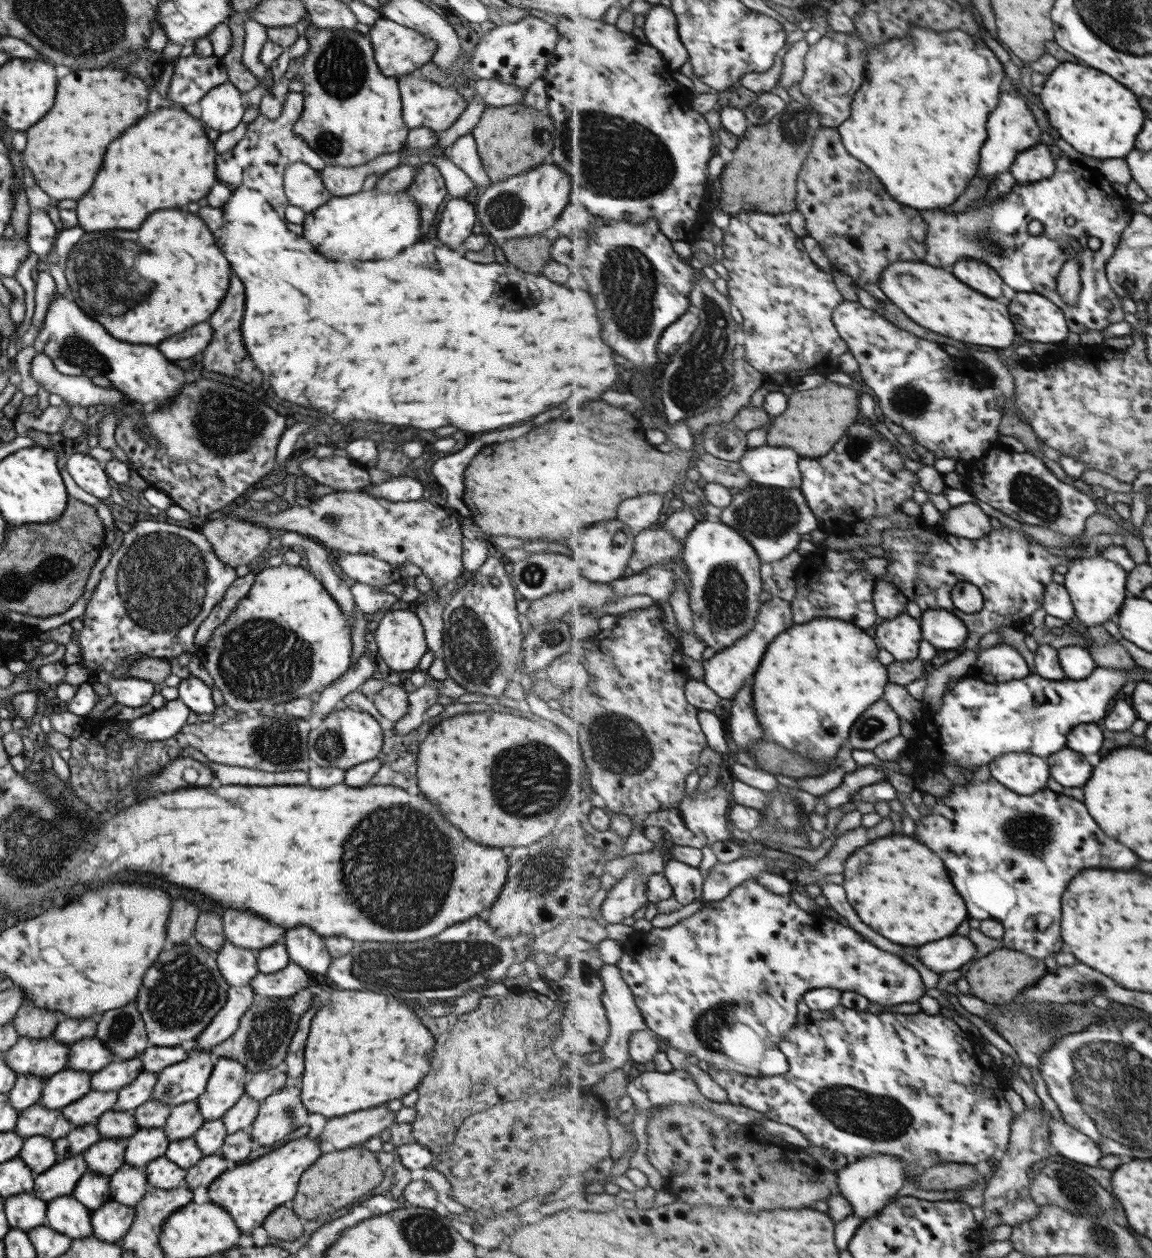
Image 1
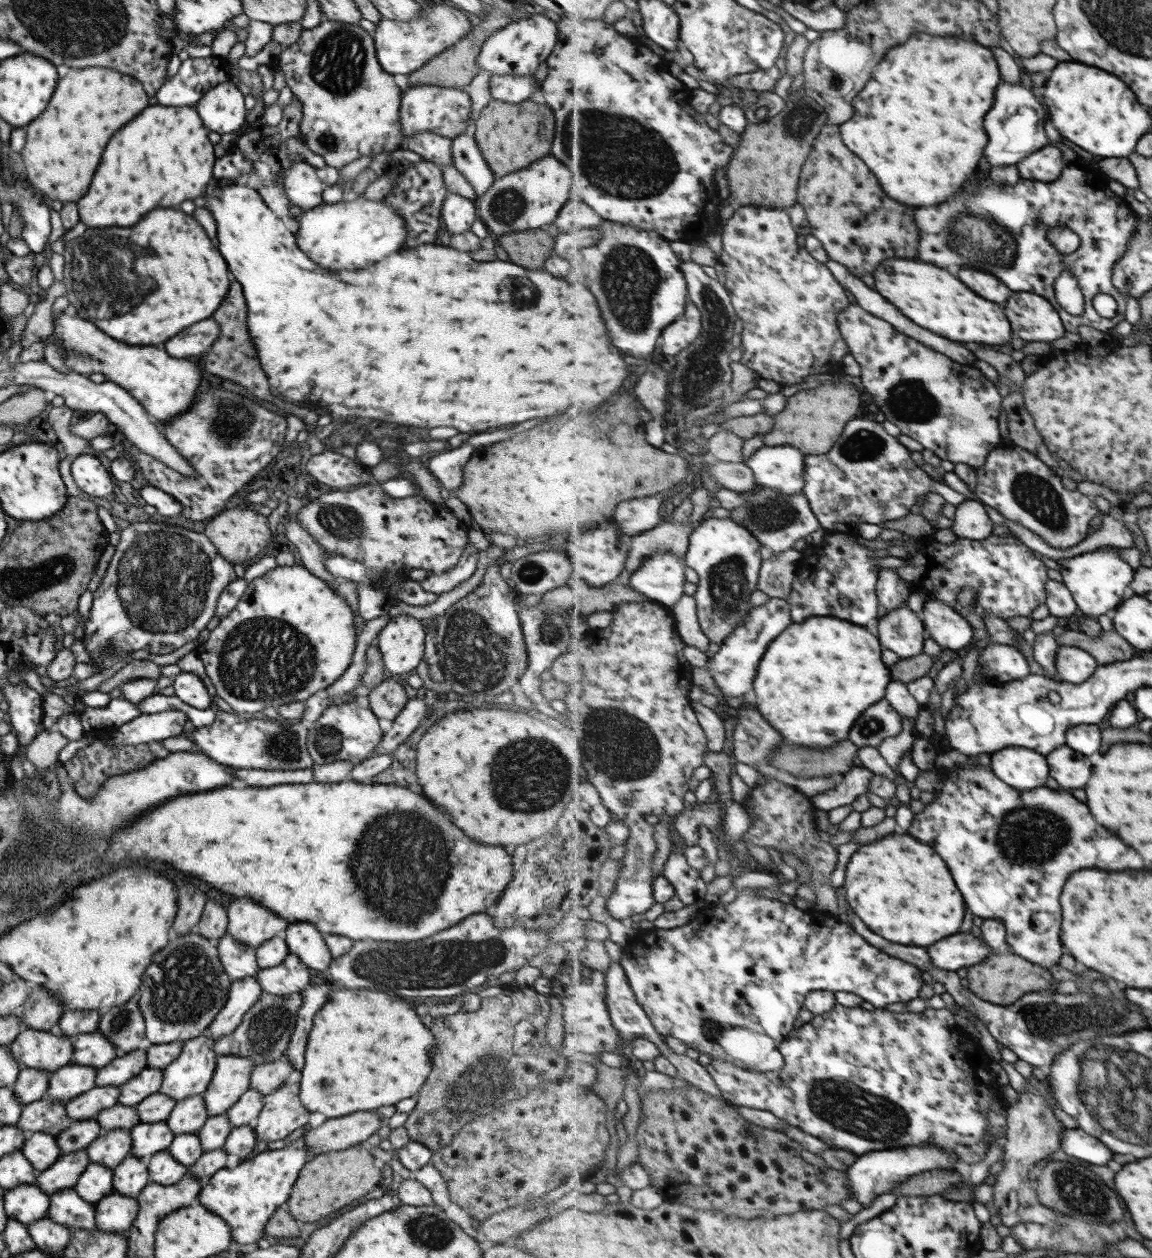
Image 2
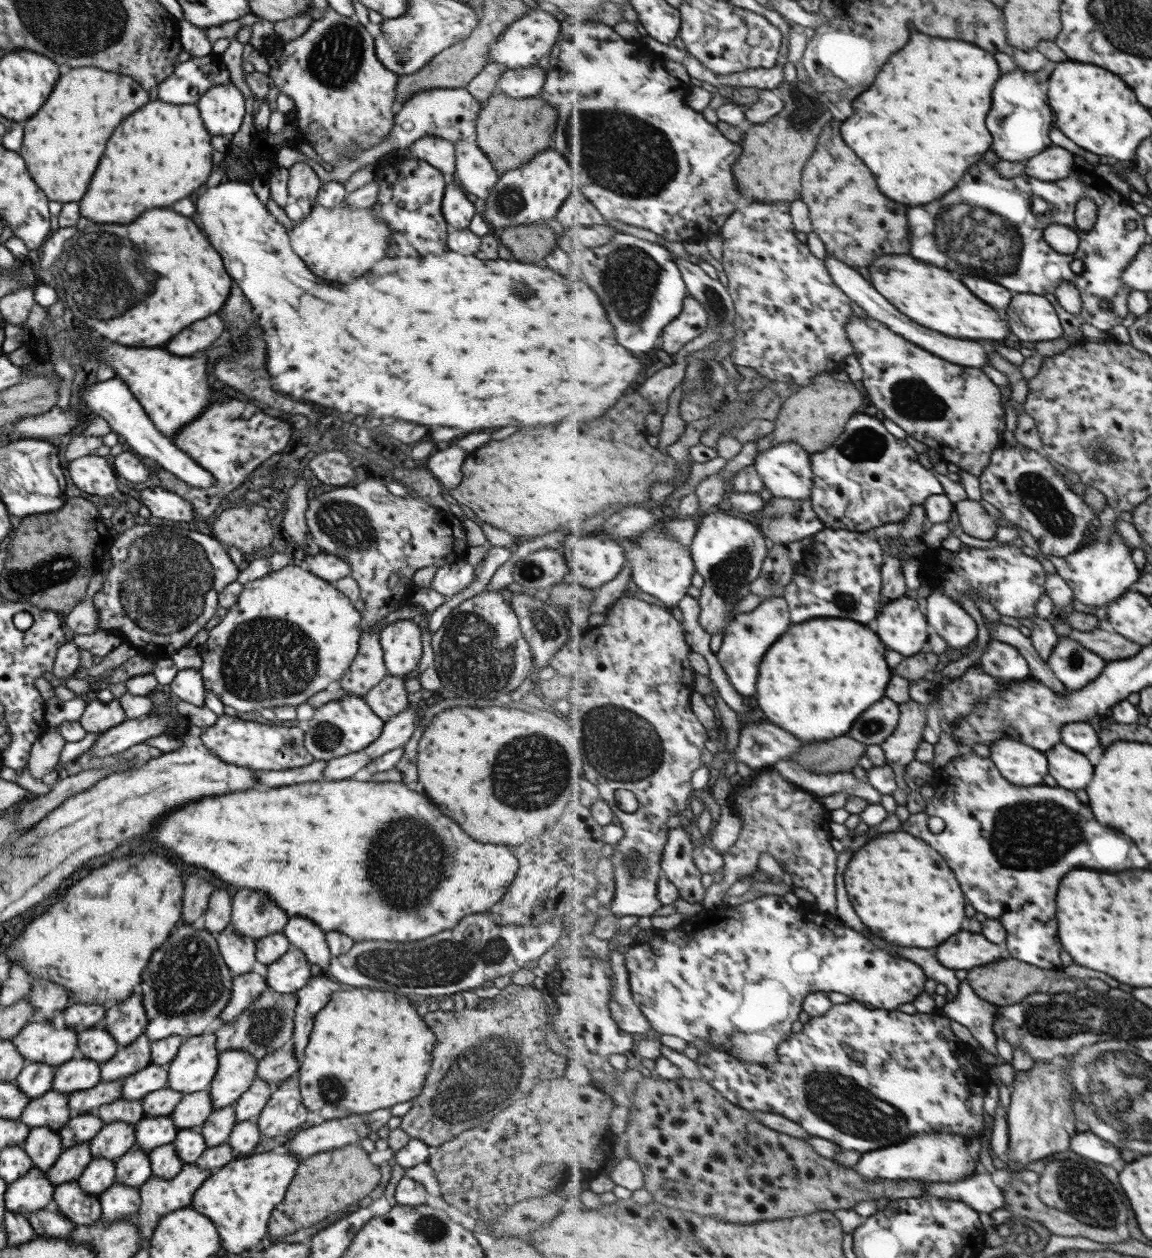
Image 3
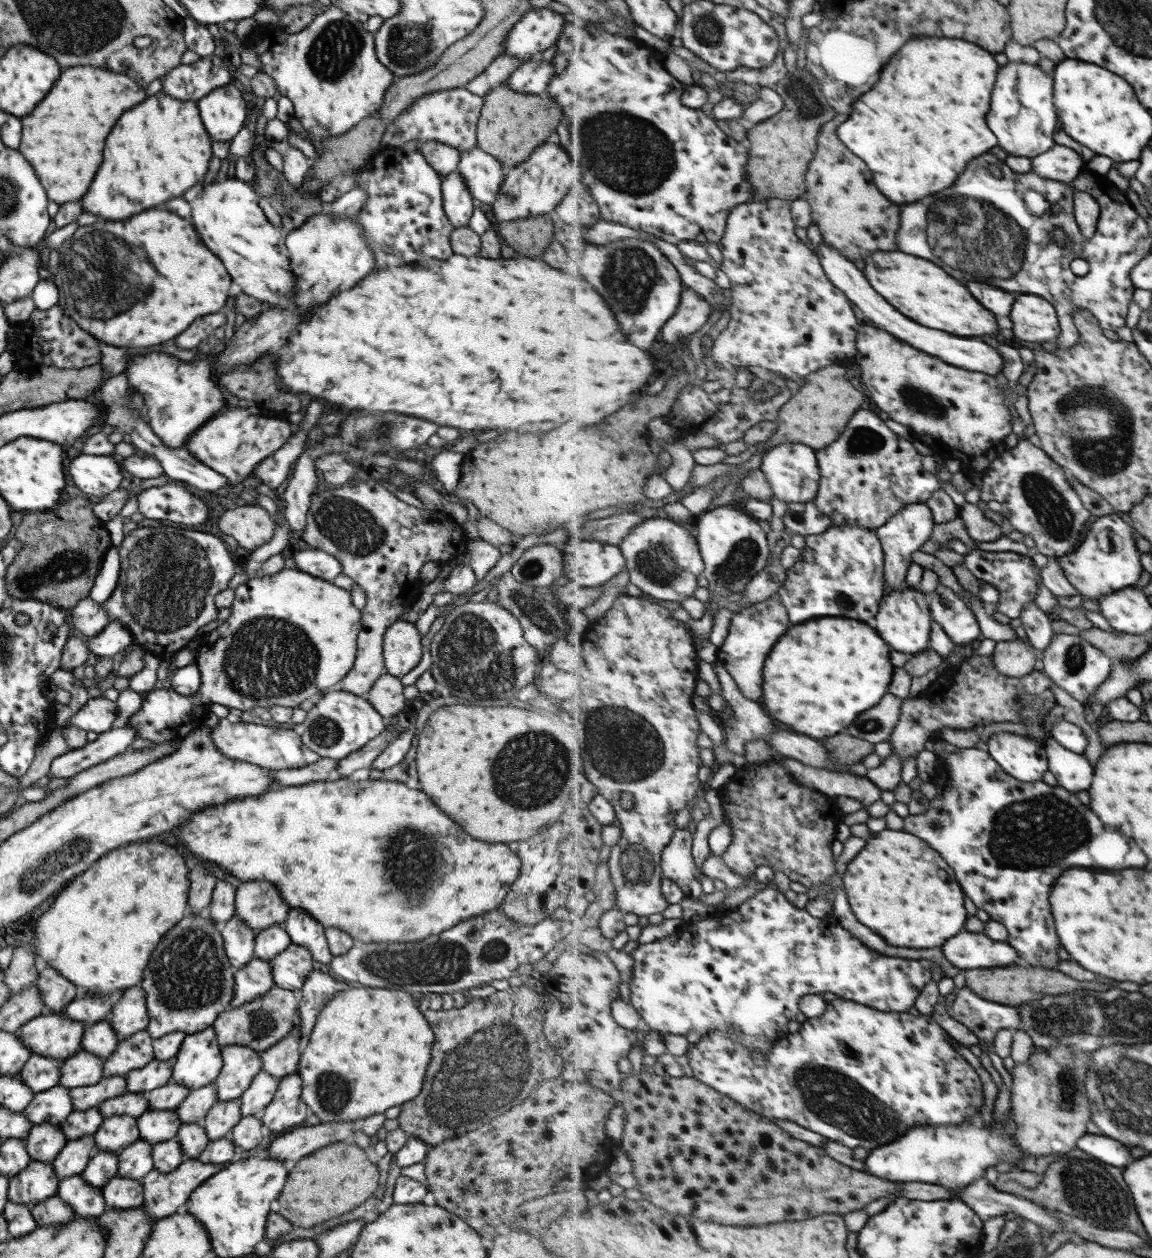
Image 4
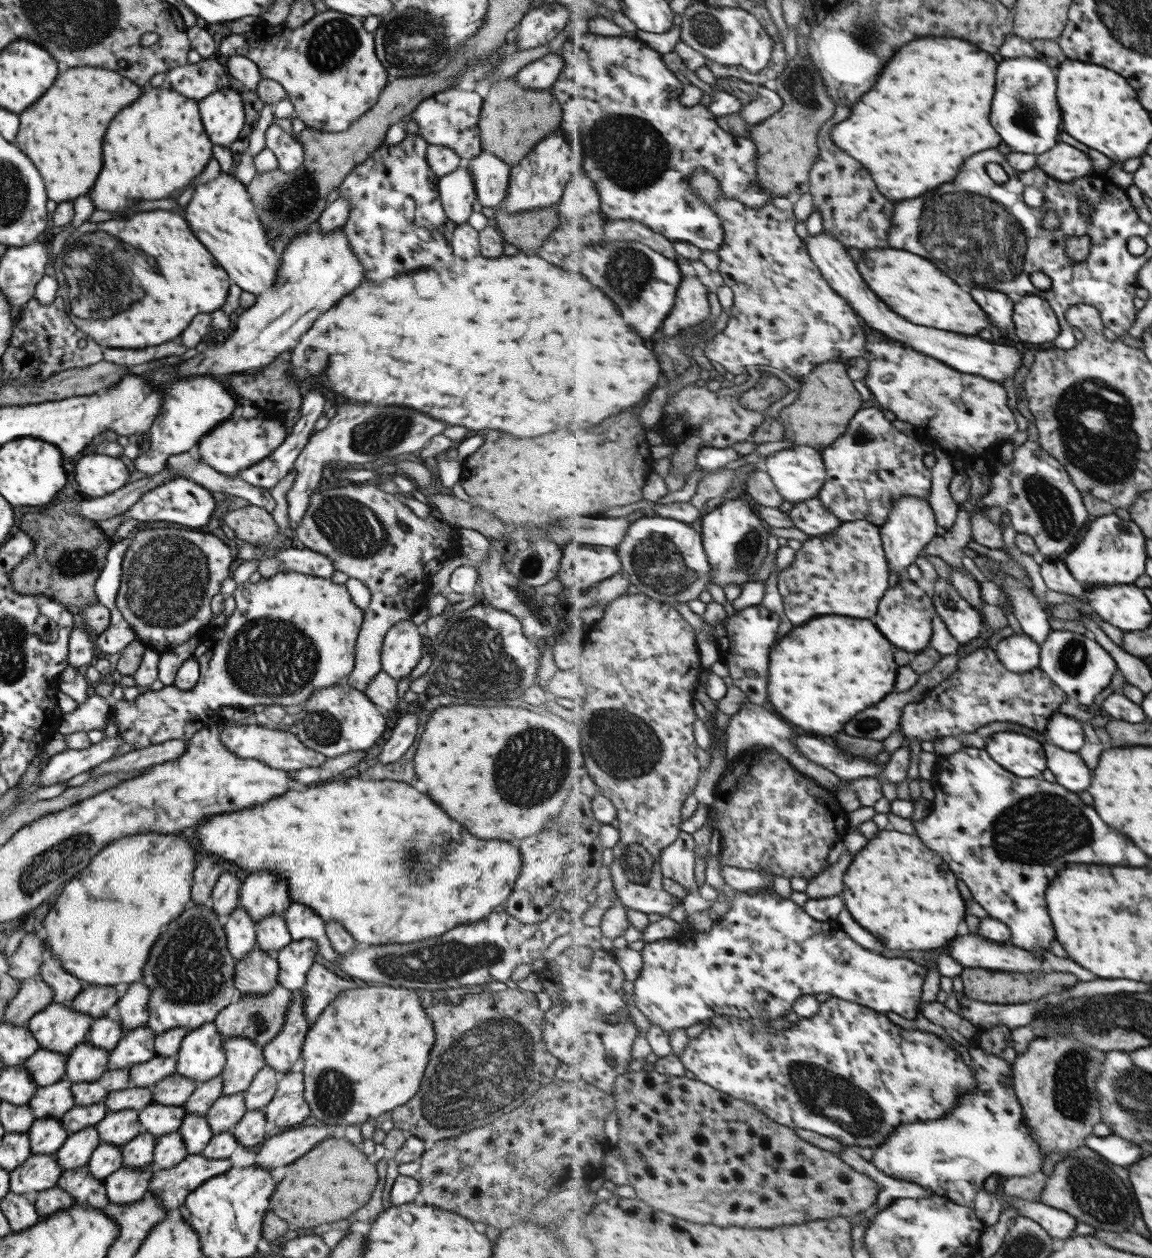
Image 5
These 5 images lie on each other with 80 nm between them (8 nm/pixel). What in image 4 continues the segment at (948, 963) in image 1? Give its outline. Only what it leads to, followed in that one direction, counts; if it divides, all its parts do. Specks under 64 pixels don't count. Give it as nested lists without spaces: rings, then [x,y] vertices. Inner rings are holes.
[[[963,932],[943,946],[945,956],[959,968],[995,968],[1021,964],[1021,953],[1009,942],[996,941],[984,932],[971,934]]]

